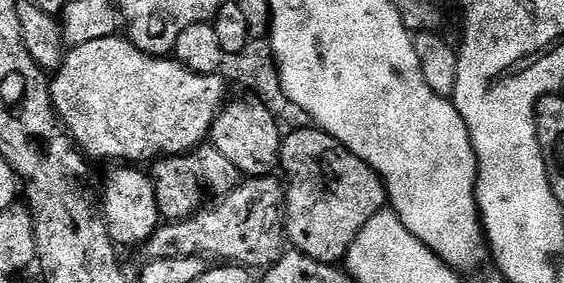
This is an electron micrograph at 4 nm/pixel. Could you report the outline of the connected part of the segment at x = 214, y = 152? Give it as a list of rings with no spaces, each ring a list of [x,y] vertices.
[[[205,143],[188,153],[161,156],[152,167],[150,176],[156,187],[158,211],[165,222],[191,217],[205,208],[206,203],[237,189],[242,180],[234,163],[230,163],[230,159],[226,159],[226,155],[222,155],[222,151],[215,149],[211,143]]]

